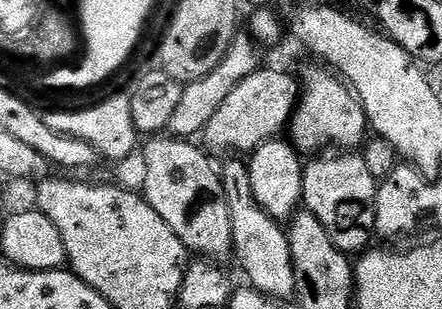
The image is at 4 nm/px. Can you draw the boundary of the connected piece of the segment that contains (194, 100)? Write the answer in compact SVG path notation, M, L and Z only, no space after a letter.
M237 35L233 39L229 51L225 51L225 59L221 59L221 63L217 63L217 67L213 67L213 71L209 71L209 75L184 84L181 104L177 106L173 119L169 119L166 132L176 139L195 139L198 133L200 136L206 130L209 119L213 119L213 115L217 115L217 107L221 107L221 103L225 103L225 99L231 94L233 87L237 87L237 83L241 83L241 79L253 75L261 68L259 52L261 49L254 37Z

